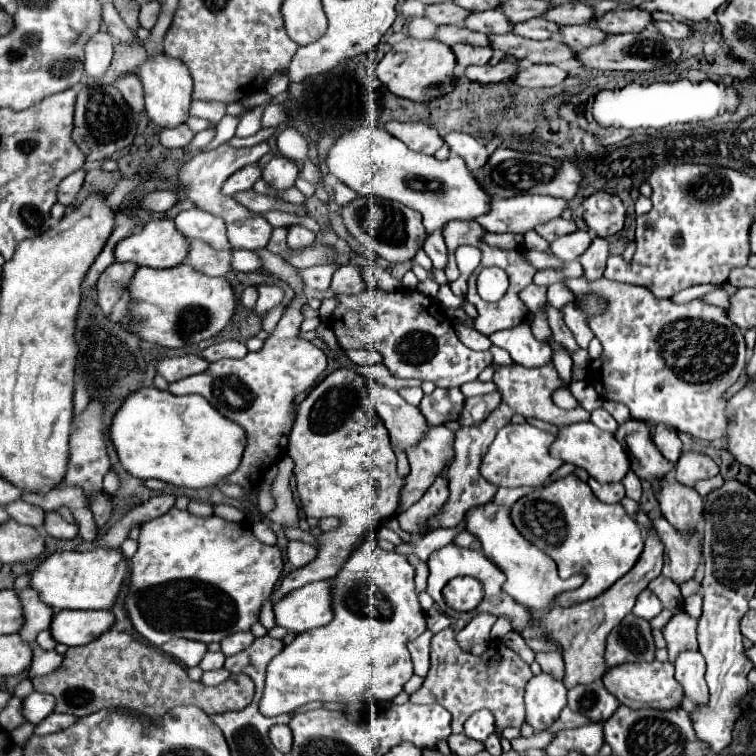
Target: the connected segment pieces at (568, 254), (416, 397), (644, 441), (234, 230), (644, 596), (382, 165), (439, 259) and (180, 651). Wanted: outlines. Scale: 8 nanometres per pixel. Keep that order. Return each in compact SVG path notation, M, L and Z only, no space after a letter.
M577 230L571 236L561 236L561 240L553 240L551 250L559 260L571 262L571 260L577 260L589 248L591 242L593 238L589 236L589 232Z
M401 388L399 394L401 394L401 398L403 398L405 402L409 402L409 404L413 404L413 406L419 406L419 402L421 402L421 398L423 398L423 390L421 390L421 388Z
M631 418L631 420L623 422L617 428L615 438L621 444L625 444L627 450L633 454L633 456L629 456L629 460L633 462L633 472L641 480L655 482L669 472L669 462L661 456L659 448L655 446L655 442L651 438L651 428L643 420Z
M261 142L261 144L255 144L251 148L233 148L229 144L221 144L219 148L215 150L209 150L209 152L201 152L201 154L195 154L187 164L183 164L183 168L179 170L179 180L185 184L187 188L187 196L201 208L201 210L207 210L223 220L227 220L227 238L231 242L231 246L235 250L259 250L259 248L265 248L269 238L271 238L271 224L265 220L263 214L259 212L251 212L249 208L241 206L239 202L235 202L233 198L225 196L221 192L221 186L223 182L233 174L237 172L239 168L247 166L247 164L255 164L263 154L269 152L269 146L267 142Z
M643 590L641 596L637 598L637 604L633 608L633 614L645 618L645 620L651 620L655 618L659 612L663 610L663 604L661 600L651 592L651 590Z
M361 126L337 138L327 154L327 168L361 196L397 200L421 212L427 232L443 228L449 220L475 220L491 210L491 196L461 156L451 154L447 160L437 160L435 156L417 154L383 128Z
M441 230L433 232L433 234L429 236L429 240L425 240L423 250L425 250L425 254L431 258L435 270L445 270L445 266L447 266L447 246L445 246L445 242L443 242Z
M173 638L161 646L161 652L179 660L185 668L191 668L201 662L203 654L207 652L207 644L201 644L195 640L185 640L185 638Z

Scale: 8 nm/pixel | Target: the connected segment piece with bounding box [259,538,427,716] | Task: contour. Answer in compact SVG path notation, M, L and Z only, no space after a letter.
M369 538L359 550L355 550L335 576L333 588L333 612L335 618L323 628L313 628L297 634L297 638L283 648L267 666L265 692L259 704L261 714L279 716L295 712L307 702L321 702L321 708L331 712L345 712L349 716L363 716L371 700L393 700L403 684L413 676L413 664L407 650L407 642L419 638L425 626L425 612L415 592L415 570L405 556L385 552L377 546L377 540Z

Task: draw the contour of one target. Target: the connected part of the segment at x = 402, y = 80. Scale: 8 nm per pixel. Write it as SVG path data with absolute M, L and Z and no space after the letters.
M405 38L375 66L375 76L395 94L413 102L429 102L445 92L451 92L455 70L455 54L449 46L437 40Z

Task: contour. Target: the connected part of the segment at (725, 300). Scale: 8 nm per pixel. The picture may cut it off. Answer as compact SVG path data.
M711 292L711 294L705 294L703 298L709 300L711 304L715 304L715 306L729 308L729 294L727 292Z

